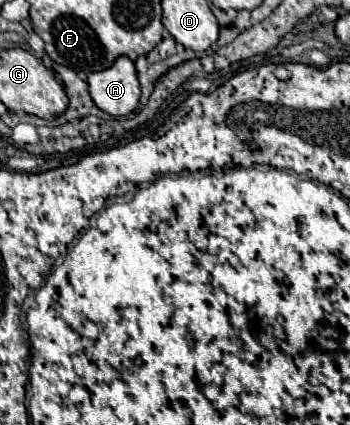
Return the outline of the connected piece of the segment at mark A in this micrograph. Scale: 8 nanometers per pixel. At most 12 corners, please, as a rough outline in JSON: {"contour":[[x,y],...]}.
{"contour":[[128,57],[90,73],[96,107],[128,115],[140,83]]}

